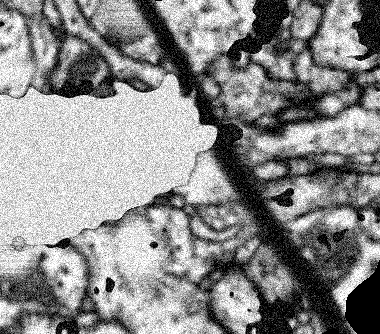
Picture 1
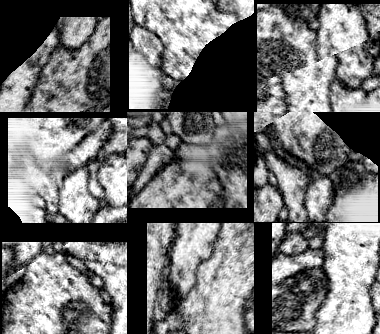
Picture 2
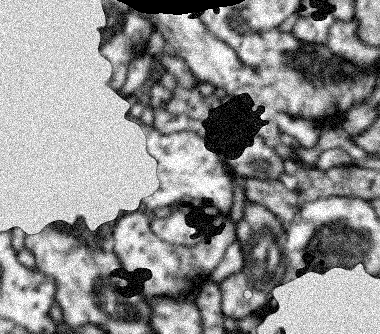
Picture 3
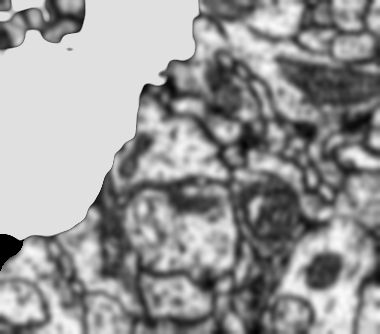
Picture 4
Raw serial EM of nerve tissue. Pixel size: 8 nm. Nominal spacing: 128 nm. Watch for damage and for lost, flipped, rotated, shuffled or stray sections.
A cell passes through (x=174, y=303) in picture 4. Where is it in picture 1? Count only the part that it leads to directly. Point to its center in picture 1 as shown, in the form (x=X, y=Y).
(x=239, y=304)

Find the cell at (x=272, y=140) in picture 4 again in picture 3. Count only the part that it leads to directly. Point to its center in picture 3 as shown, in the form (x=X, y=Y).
(x=258, y=161)

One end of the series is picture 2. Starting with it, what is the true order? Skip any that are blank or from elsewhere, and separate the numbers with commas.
2, 1, 3, 4

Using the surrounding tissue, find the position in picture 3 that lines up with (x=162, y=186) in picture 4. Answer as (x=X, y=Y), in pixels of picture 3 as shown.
(x=160, y=206)

